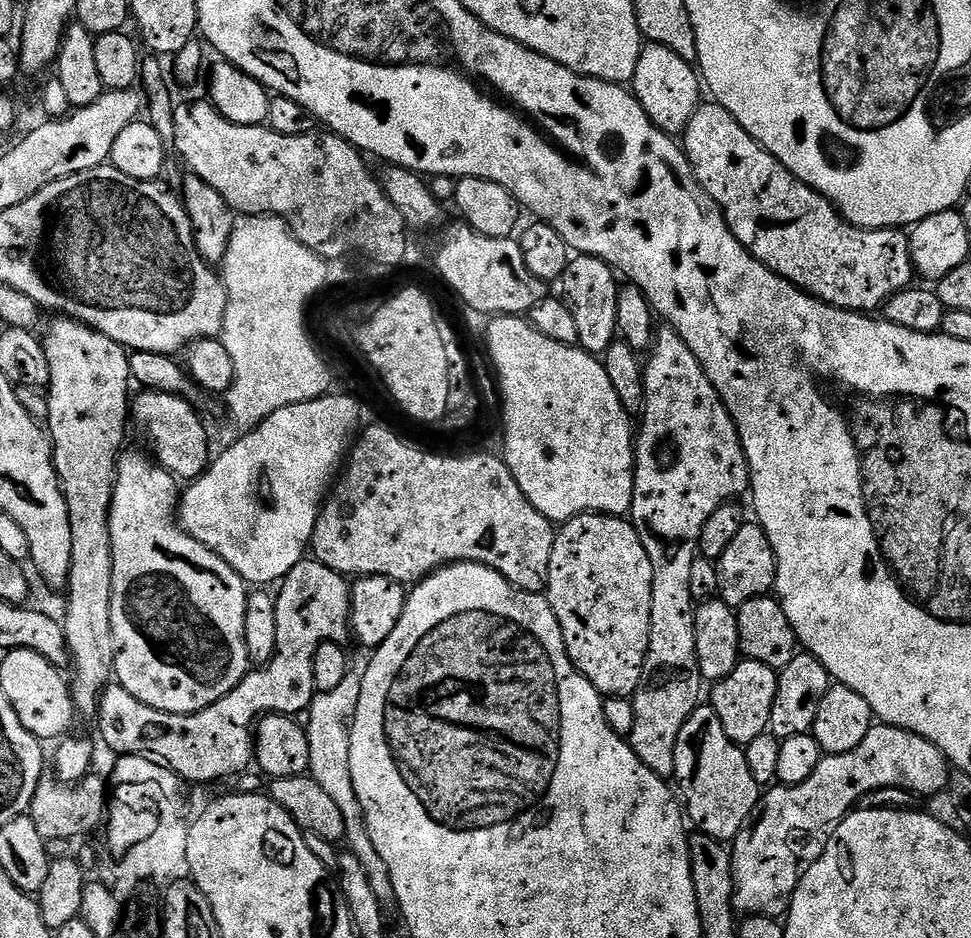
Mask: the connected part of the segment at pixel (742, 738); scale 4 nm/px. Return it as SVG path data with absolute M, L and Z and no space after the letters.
M744 658L724 680L715 681L710 706L722 718L722 730L735 744L746 746L762 733L769 731L774 710L774 698L778 694L780 677L777 669L762 662Z

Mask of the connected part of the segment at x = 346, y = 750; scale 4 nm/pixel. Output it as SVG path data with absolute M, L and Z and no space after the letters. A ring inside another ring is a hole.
M350 670L342 683L330 691L315 693L306 712L308 724L308 745L310 746L310 762L308 774L316 780L322 790L333 799L338 810L342 813L346 824L345 845L365 867L366 876L377 897L378 904L383 908L386 916L397 915L400 911L394 884L390 879L390 872L386 862L374 849L370 838L369 828L366 826L365 811L358 801L357 791L354 790L353 775L350 774L350 738L352 737L353 720L357 716L358 701L361 698L362 674Z

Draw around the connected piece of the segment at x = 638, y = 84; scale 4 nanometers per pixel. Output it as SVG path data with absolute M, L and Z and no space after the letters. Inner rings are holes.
M654 43L641 47L638 70L634 70L630 91L642 106L642 110L646 110L648 121L659 132L673 138L684 133L690 118L694 118L696 109L702 103L700 88L702 92L702 80L697 69L689 61L678 58L674 50Z

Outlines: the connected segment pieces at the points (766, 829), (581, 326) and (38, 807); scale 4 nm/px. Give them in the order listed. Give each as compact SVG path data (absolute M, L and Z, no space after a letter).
M876 722L854 750L825 755L818 762L818 770L806 782L769 787L763 793L758 811L730 848L737 913L777 918L787 913L802 875L802 864L796 861L796 852L792 849L792 832L831 829L859 805L866 793L874 790L899 788L920 796L943 793L949 775L950 765L941 748L918 734Z
M573 255L568 261L564 273L558 279L559 286L564 287L562 291L562 299L567 304L570 314L574 314L574 322L578 325L578 345L585 352L589 352L592 356L603 357L606 349L611 346L612 341L617 339L618 329L618 294L621 290L621 285L618 281L617 273L609 266L605 260L600 260L597 256L581 256Z
M92 772L77 781L75 786L71 786L62 783L53 775L44 774L41 775L39 784L35 788L28 815L45 842L53 842L52 840L68 840L84 836L99 825L101 827L107 808L108 782L105 777L103 779Z

